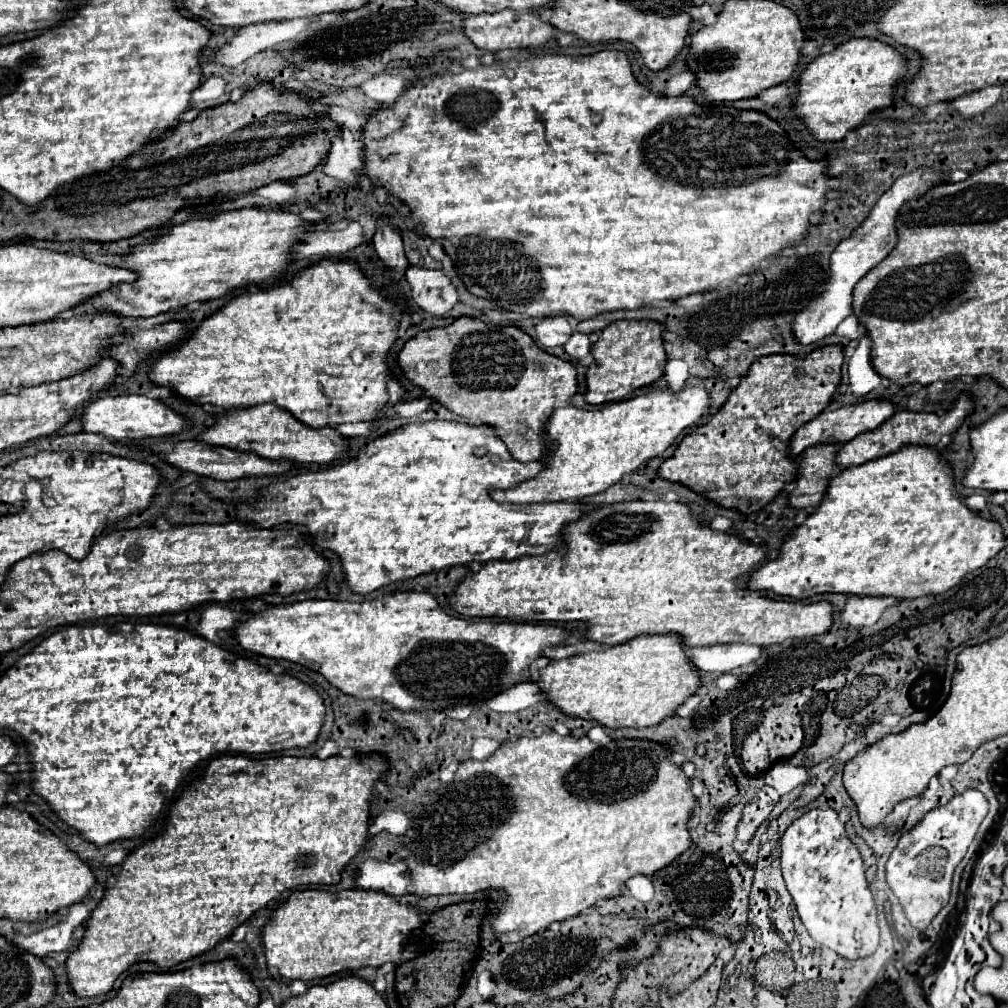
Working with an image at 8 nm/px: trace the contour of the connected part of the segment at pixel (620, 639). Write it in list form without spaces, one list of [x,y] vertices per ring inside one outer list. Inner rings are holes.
[[[620,502],[620,504],[608,504],[602,506],[602,510],[596,510],[594,514],[586,514],[582,522],[576,522],[574,526],[566,526],[566,542],[570,542],[570,554],[556,554],[546,552],[542,556],[522,556],[516,560],[498,560],[498,562],[486,562],[480,572],[470,574],[460,582],[456,588],[456,594],[452,596],[452,608],[464,616],[494,616],[500,620],[516,620],[516,622],[574,622],[582,620],[588,624],[588,640],[602,642],[602,644],[624,644],[630,638],[638,638],[642,634],[670,634],[676,632],[686,640],[686,646],[716,646],[716,644],[760,644],[760,646],[772,646],[782,644],[784,640],[804,640],[812,636],[820,636],[832,628],[834,622],[834,604],[820,600],[820,602],[804,602],[804,600],[774,600],[768,596],[760,596],[760,592],[748,588],[748,578],[754,570],[758,570],[762,564],[768,562],[768,548],[764,544],[752,544],[736,534],[730,532],[718,532],[712,530],[708,524],[704,524],[688,504],[684,502]]]

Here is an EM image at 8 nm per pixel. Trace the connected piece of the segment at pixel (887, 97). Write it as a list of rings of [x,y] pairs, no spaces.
[[[852,38],[830,54],[812,60],[800,74],[798,116],[804,118],[816,140],[842,140],[876,110],[894,102],[894,86],[906,74],[908,60],[898,50],[874,38]]]

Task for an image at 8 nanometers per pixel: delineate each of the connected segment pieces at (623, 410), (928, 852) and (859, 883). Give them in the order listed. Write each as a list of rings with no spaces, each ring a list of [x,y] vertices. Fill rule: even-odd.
[[[702,386],[682,388],[678,392],[654,388],[646,394],[610,402],[596,410],[582,410],[576,406],[558,408],[548,422],[548,442],[554,444],[554,452],[544,460],[546,470],[516,488],[504,492],[492,490],[490,496],[506,504],[538,504],[580,500],[604,492],[620,482],[624,474],[634,472],[650,458],[662,456],[678,434],[698,424],[708,412],[710,392]]]
[[[966,790],[954,796],[946,806],[928,812],[910,832],[906,832],[886,862],[886,882],[900,900],[908,922],[926,930],[934,916],[948,904],[952,874],[976,838],[982,820],[988,814],[988,800],[978,790]]]
[[[816,808],[794,820],[780,840],[782,848],[782,874],[788,886],[788,892],[794,898],[798,916],[806,926],[808,934],[822,946],[832,948],[844,958],[864,958],[870,956],[878,946],[878,920],[876,920],[876,906],[870,894],[868,882],[864,878],[862,858],[856,846],[848,840],[844,824],[838,820],[838,814],[830,808]]]

